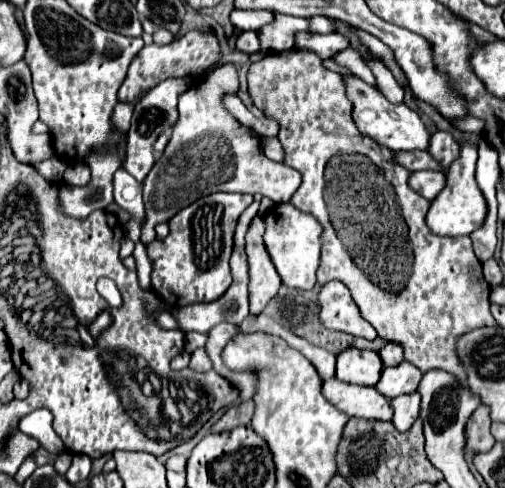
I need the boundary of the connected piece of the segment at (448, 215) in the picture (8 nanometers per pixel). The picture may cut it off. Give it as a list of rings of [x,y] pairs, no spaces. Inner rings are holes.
[[[459,142],[459,150],[461,150],[459,158],[451,164],[449,174],[447,174],[447,186],[441,192],[441,196],[437,196],[437,200],[431,202],[431,208],[427,214],[429,228],[439,236],[471,234],[483,226],[485,216],[487,216],[485,196],[475,182],[475,162],[478,159],[477,146],[473,146],[469,142]]]

